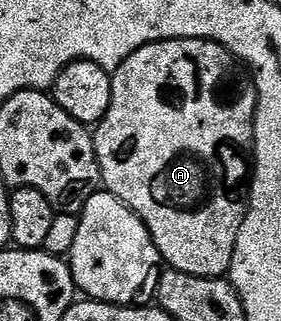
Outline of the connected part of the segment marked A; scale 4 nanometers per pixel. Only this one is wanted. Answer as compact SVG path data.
M170 39L152 41L149 45L143 45L138 51L134 51L134 55L130 55L130 59L122 62L112 74L110 111L106 111L106 115L94 129L96 158L100 164L103 188L118 199L122 199L122 203L126 203L126 207L133 209L142 219L142 223L146 223L165 266L195 277L223 278L227 274L230 263L234 259L238 231L249 210L250 166L254 161L256 144L256 94L248 91L241 97L234 98L233 101L219 101L216 98L216 92L224 81L224 69L230 68L231 65L234 65L232 54L218 43L206 39Z

